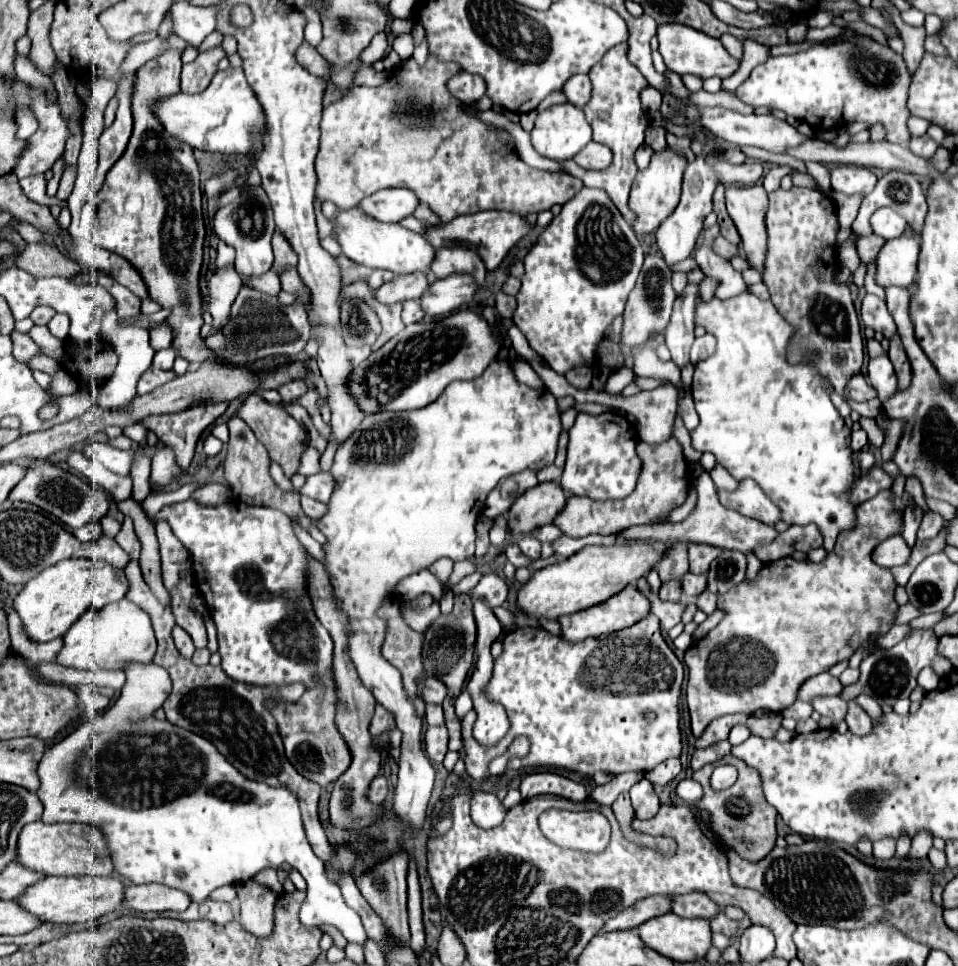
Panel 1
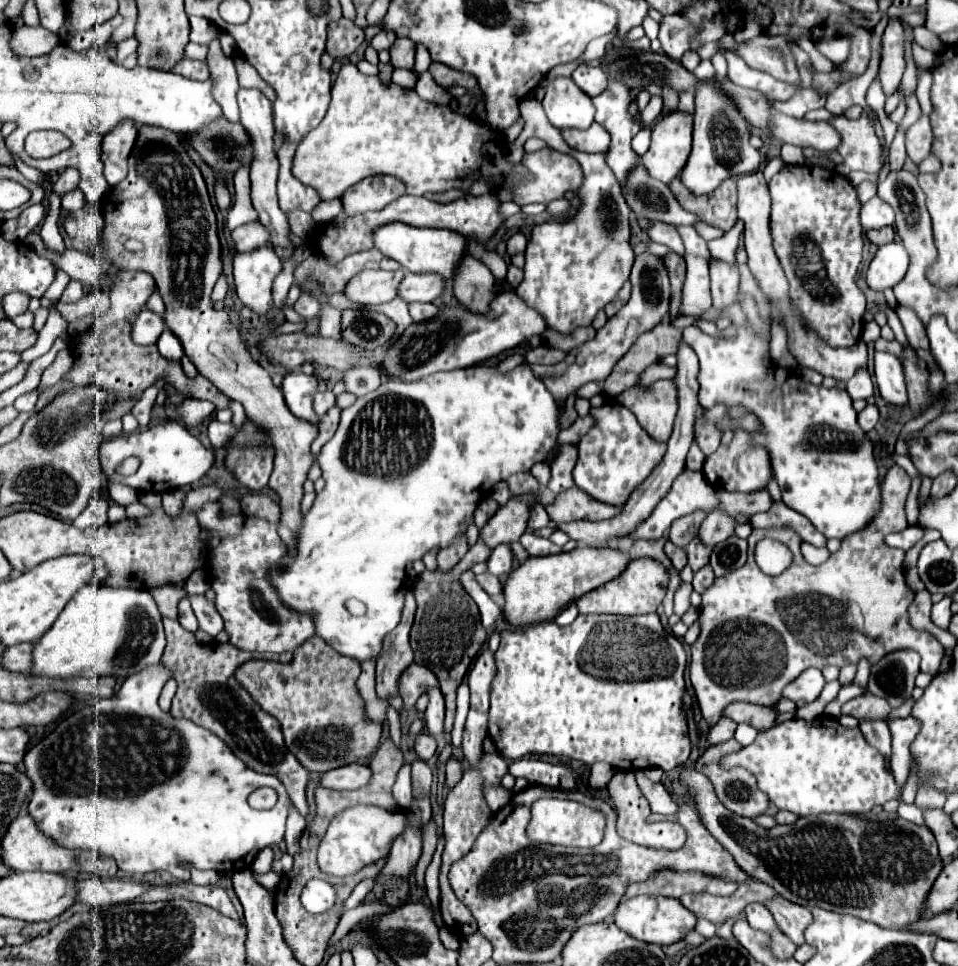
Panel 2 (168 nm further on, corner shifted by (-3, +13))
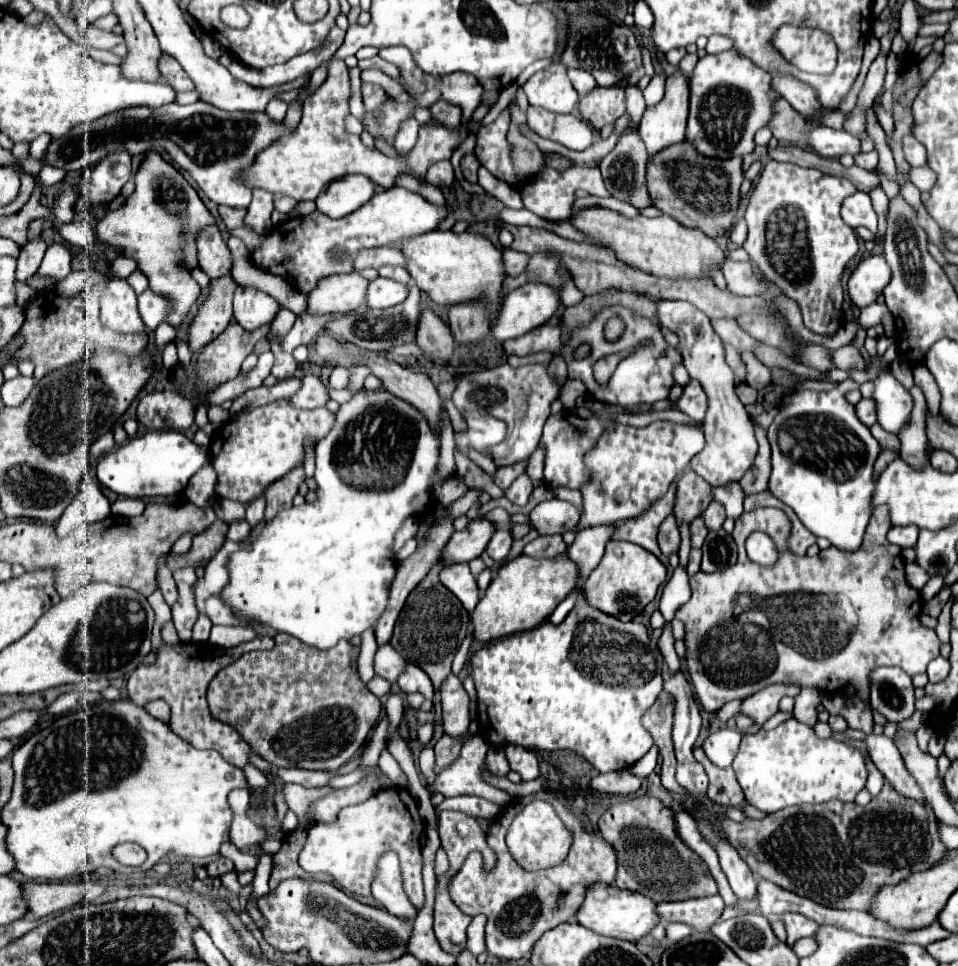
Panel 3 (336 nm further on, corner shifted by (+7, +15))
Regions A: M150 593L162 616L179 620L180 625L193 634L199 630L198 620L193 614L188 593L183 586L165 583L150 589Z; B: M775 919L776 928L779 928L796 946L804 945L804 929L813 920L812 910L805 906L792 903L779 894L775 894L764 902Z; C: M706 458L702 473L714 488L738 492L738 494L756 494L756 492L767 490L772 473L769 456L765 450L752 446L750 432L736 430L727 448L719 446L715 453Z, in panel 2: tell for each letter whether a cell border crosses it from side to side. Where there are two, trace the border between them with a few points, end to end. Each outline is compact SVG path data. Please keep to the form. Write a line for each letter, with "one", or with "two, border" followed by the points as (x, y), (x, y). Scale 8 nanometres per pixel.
A: two, border (187, 596), (177, 604), (178, 619)
B: one
C: one

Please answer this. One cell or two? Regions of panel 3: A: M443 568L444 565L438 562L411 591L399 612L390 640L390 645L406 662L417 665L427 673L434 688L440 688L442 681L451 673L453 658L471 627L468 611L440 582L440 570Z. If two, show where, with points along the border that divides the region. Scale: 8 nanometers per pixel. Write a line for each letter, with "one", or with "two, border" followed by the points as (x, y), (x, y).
A: one

